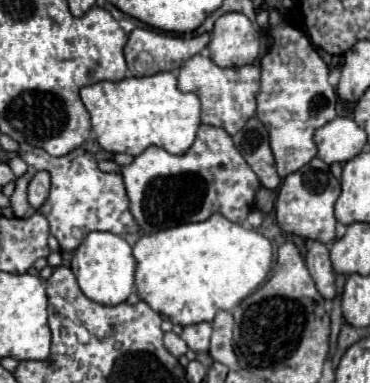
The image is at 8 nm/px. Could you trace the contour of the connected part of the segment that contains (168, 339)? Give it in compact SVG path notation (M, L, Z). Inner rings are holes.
M167 333L163 341L165 341L165 347L171 351L171 355L175 355L175 357L183 357L183 355L187 353L187 343L185 343L179 335L175 335L175 333Z

